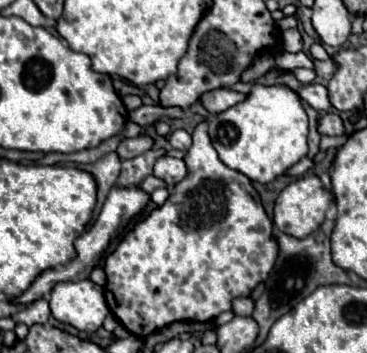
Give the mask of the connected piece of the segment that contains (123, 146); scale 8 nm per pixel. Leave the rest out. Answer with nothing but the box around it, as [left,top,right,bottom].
[118,136,152,160]

